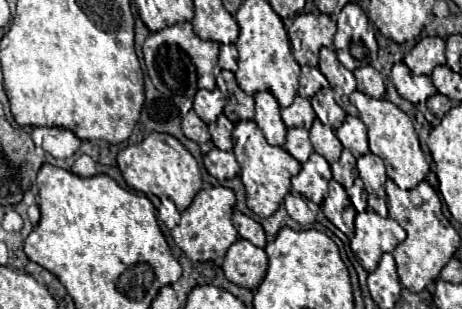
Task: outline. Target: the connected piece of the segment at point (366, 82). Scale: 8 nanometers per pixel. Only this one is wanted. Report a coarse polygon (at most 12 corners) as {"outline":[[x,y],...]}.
{"outline":[[372,65],[358,67],[358,91],[380,99],[384,79]]}

